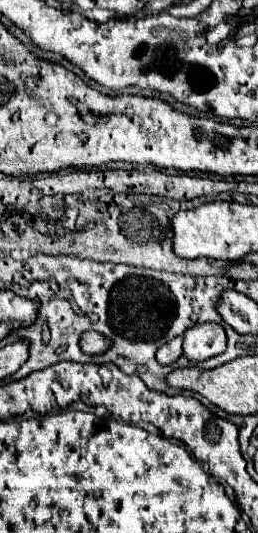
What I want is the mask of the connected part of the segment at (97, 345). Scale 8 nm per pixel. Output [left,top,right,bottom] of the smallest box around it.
[80,331,110,355]

